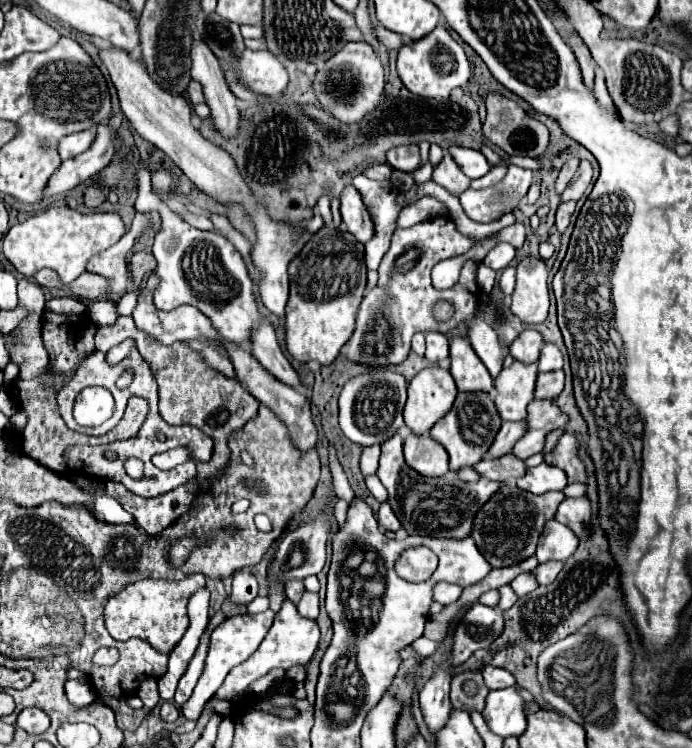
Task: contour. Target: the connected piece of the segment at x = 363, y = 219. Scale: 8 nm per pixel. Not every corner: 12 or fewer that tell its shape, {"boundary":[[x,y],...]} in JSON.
{"boundary":[[353,186],[341,192],[341,216],[359,242],[375,234],[373,220]]}

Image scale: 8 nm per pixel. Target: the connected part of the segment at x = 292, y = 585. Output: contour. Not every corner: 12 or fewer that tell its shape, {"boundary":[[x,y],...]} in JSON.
{"boundary":[[287,582],[287,598],[297,604],[305,592],[303,582]]}

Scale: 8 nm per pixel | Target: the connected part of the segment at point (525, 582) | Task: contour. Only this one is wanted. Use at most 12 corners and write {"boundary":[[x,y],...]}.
{"boundary":[[533,572],[519,574],[511,588],[521,598],[539,584]]}

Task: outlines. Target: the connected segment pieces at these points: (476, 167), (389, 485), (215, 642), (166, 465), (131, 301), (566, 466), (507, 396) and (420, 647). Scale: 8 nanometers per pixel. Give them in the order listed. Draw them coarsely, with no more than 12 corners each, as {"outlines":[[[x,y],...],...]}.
{"outlines":[[[451,146],[447,150],[471,180],[489,172],[479,150]],[[397,432],[381,444],[379,480],[409,536],[471,534],[501,488],[453,472],[419,476]],[[273,612],[227,618],[211,634],[205,670],[181,706],[197,721],[231,668],[247,660]],[[183,447],[156,454],[152,463],[160,470],[171,470],[191,457]],[[127,292],[117,300],[117,314],[131,316],[137,292]],[[565,432],[553,452],[545,454],[549,466],[565,470],[569,484],[587,482],[579,458],[579,442]],[[513,362],[495,380],[501,420],[525,420],[537,364]],[[421,636],[413,642],[423,658],[435,654],[439,644]]]}

